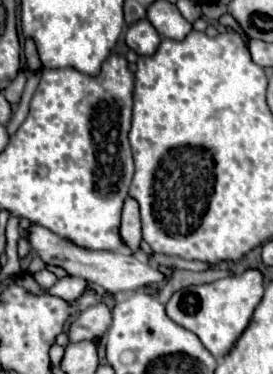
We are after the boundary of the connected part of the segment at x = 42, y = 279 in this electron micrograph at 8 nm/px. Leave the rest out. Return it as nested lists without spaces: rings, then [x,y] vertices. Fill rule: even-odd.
[[[42,269],[42,271],[34,273],[34,279],[36,279],[36,283],[40,287],[52,287],[56,283],[56,275],[52,271],[48,271],[48,269]]]

